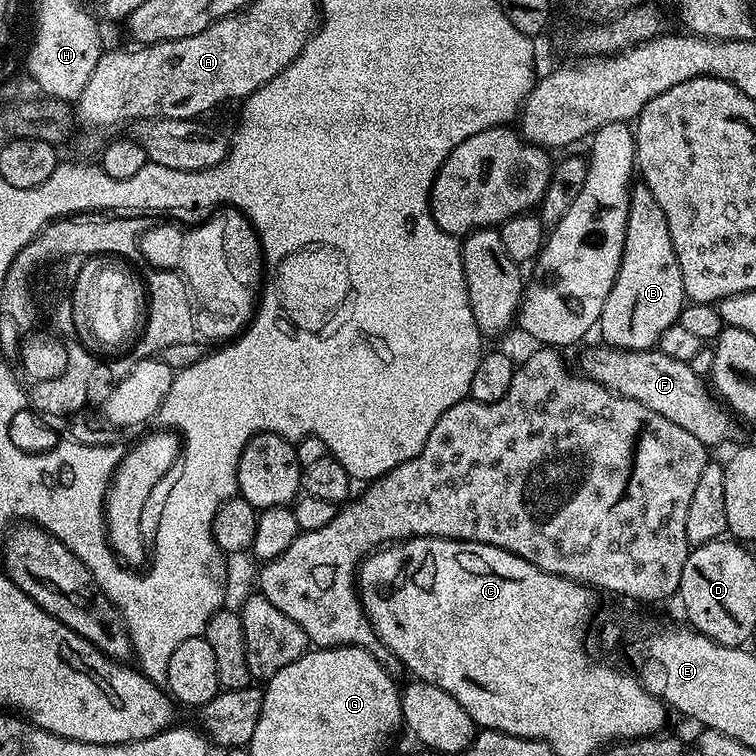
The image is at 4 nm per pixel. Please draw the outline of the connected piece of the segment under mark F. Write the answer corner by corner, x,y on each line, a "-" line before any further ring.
599,347
588,348
581,354
579,371
583,375
591,376
619,396
650,406
654,414
670,418
674,426
682,426
682,430
694,434
694,438
705,446
724,444
735,434
737,421
731,415
724,416
725,409
714,399
705,377
694,374
688,362
678,362
678,358
669,358
658,350
635,352
625,348

